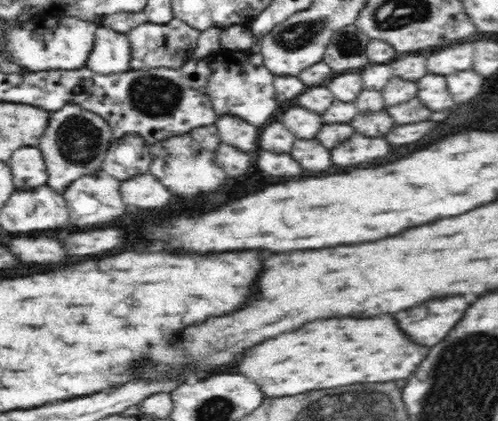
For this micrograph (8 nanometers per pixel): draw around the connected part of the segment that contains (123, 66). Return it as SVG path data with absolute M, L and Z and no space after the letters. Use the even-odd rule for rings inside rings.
M108 28L96 30L96 52L90 54L88 67L98 73L121 73L130 70L132 52L128 36Z

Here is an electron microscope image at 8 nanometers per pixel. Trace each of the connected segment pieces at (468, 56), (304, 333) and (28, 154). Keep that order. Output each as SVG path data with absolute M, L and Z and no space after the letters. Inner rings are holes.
M456 44L450 48L432 48L428 50L430 56L426 60L428 72L436 74L452 74L458 70L466 70L472 66L474 56L474 44Z
M392 316L354 320L314 320L302 328L276 336L250 348L236 364L236 372L252 378L266 398L294 396L310 390L328 390L356 382L392 382L408 378L424 356L416 344L408 344Z
M20 148L14 151L7 166L12 168L16 188L36 188L48 182L47 162L40 148Z

